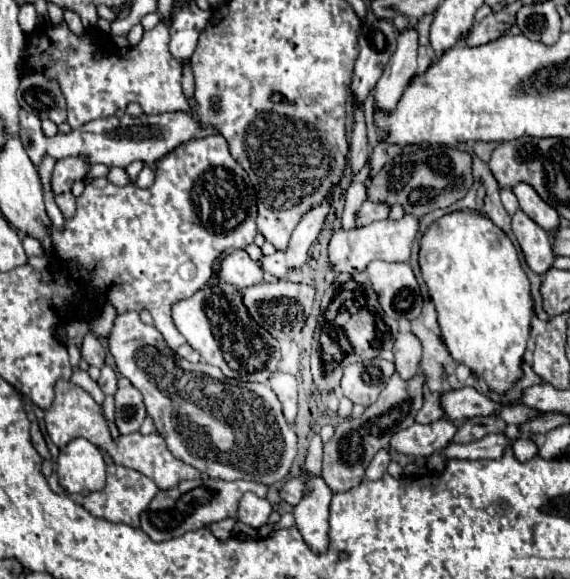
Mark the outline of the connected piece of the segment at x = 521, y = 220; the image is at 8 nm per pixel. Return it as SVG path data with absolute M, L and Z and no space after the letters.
M521 209L513 215L513 233L519 241L519 247L525 255L527 265L537 275L543 275L553 265L553 251L551 251L551 239L545 229L541 229L531 217L527 217Z

